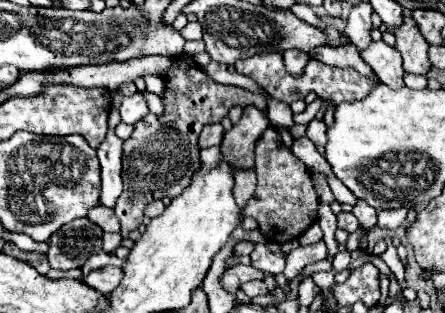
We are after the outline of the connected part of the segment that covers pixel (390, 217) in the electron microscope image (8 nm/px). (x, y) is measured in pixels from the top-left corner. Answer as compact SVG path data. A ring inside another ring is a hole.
M392 208L392 210L382 210L378 212L378 228L390 228L396 230L406 222L406 208Z

